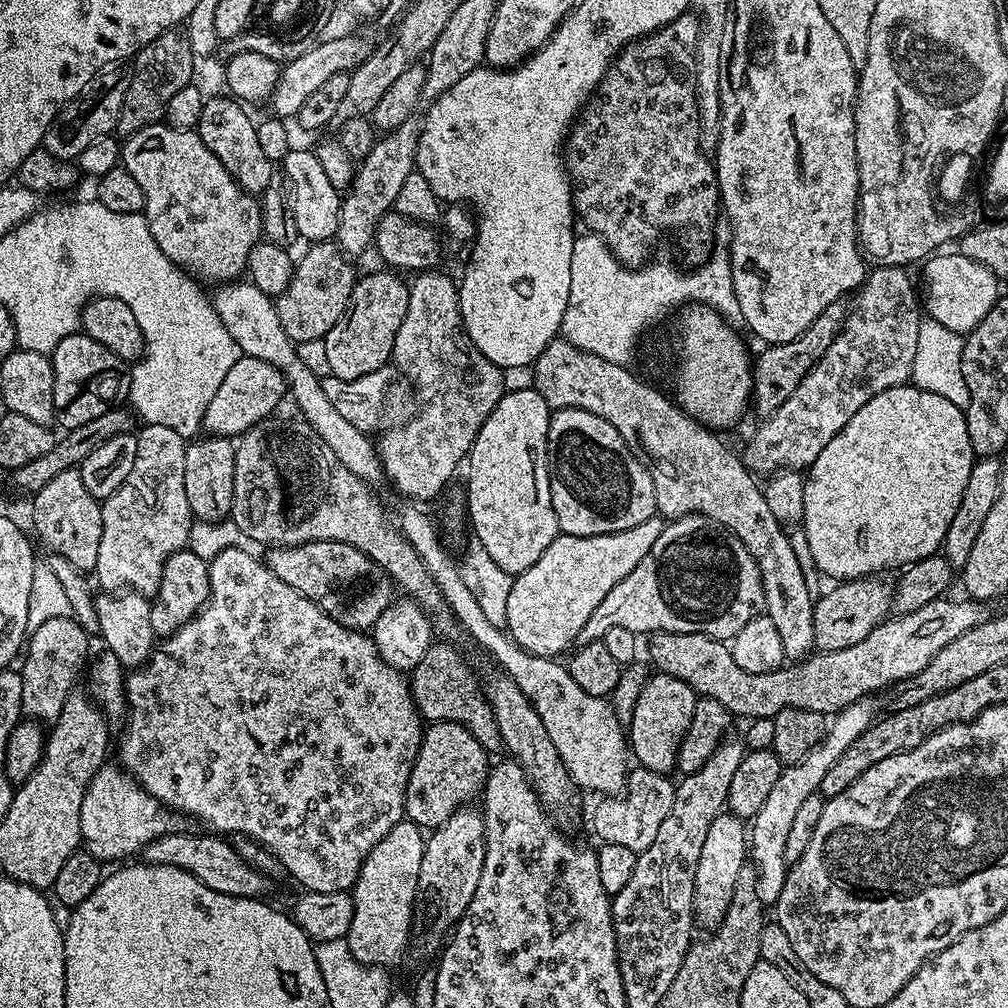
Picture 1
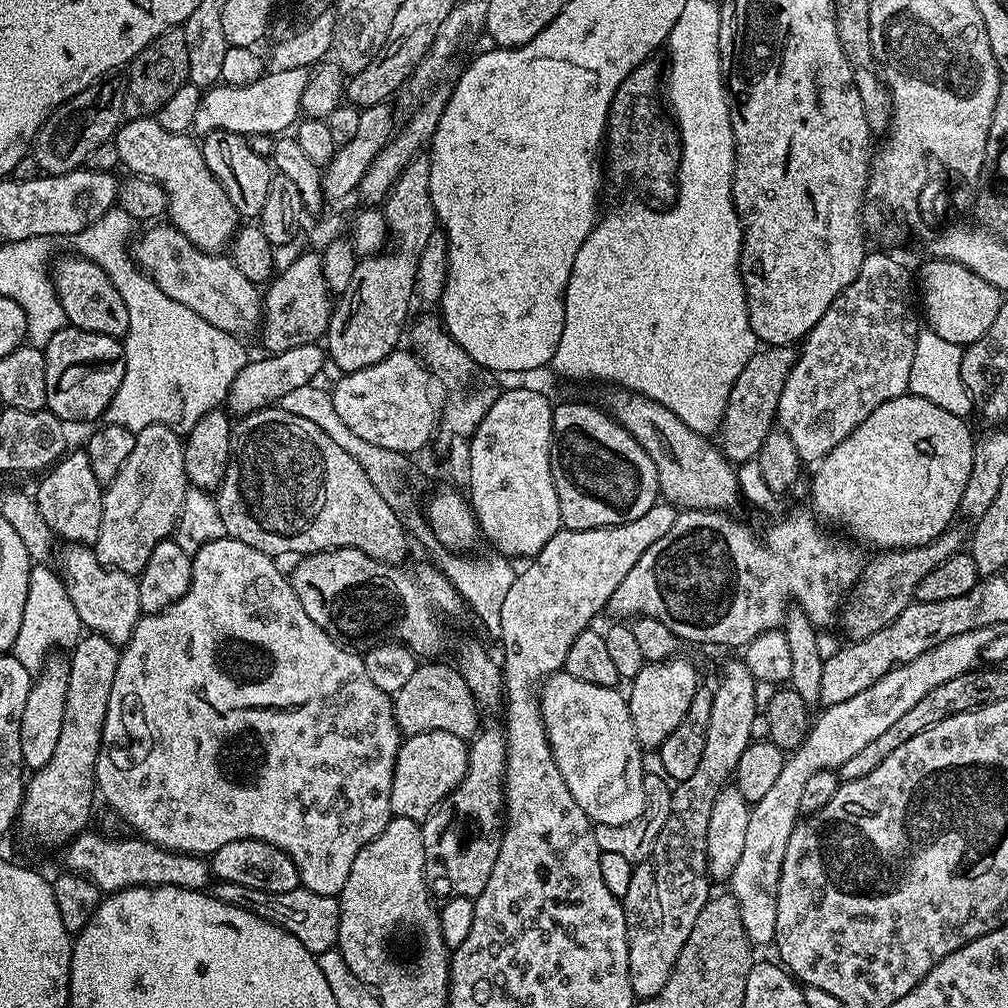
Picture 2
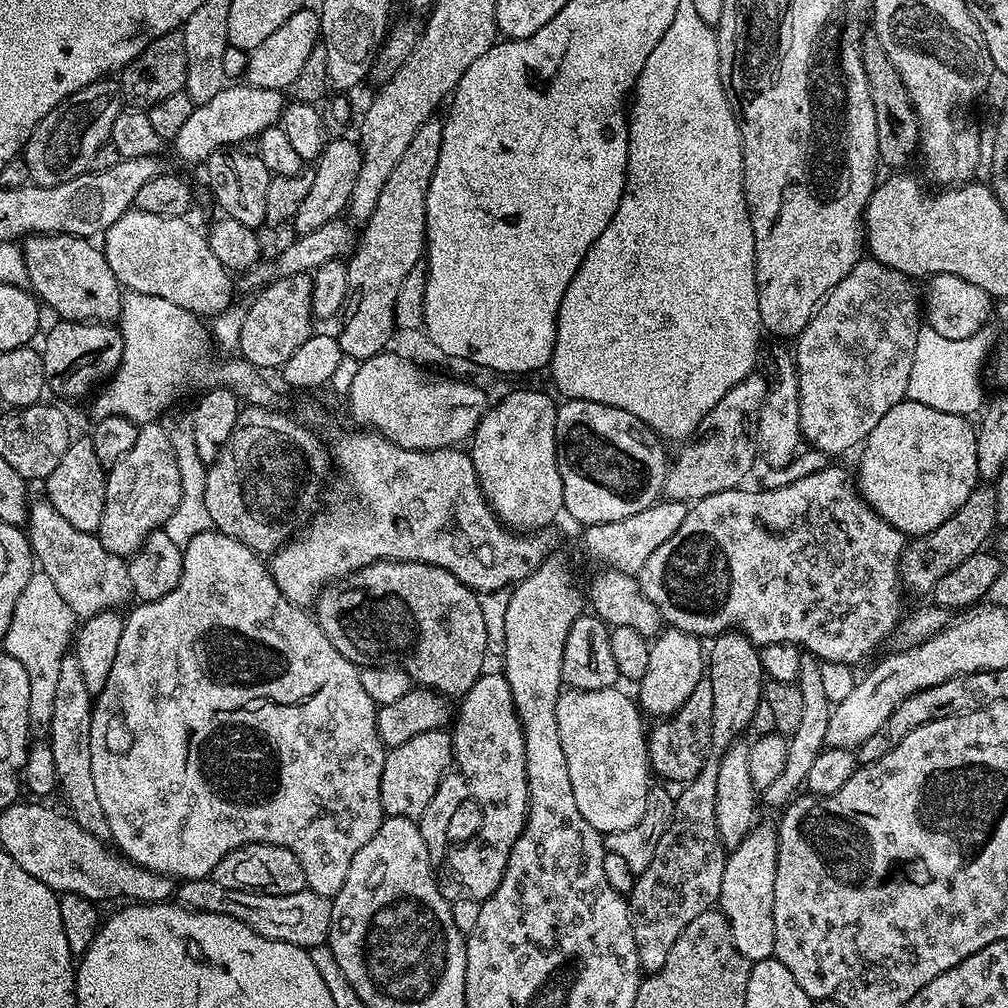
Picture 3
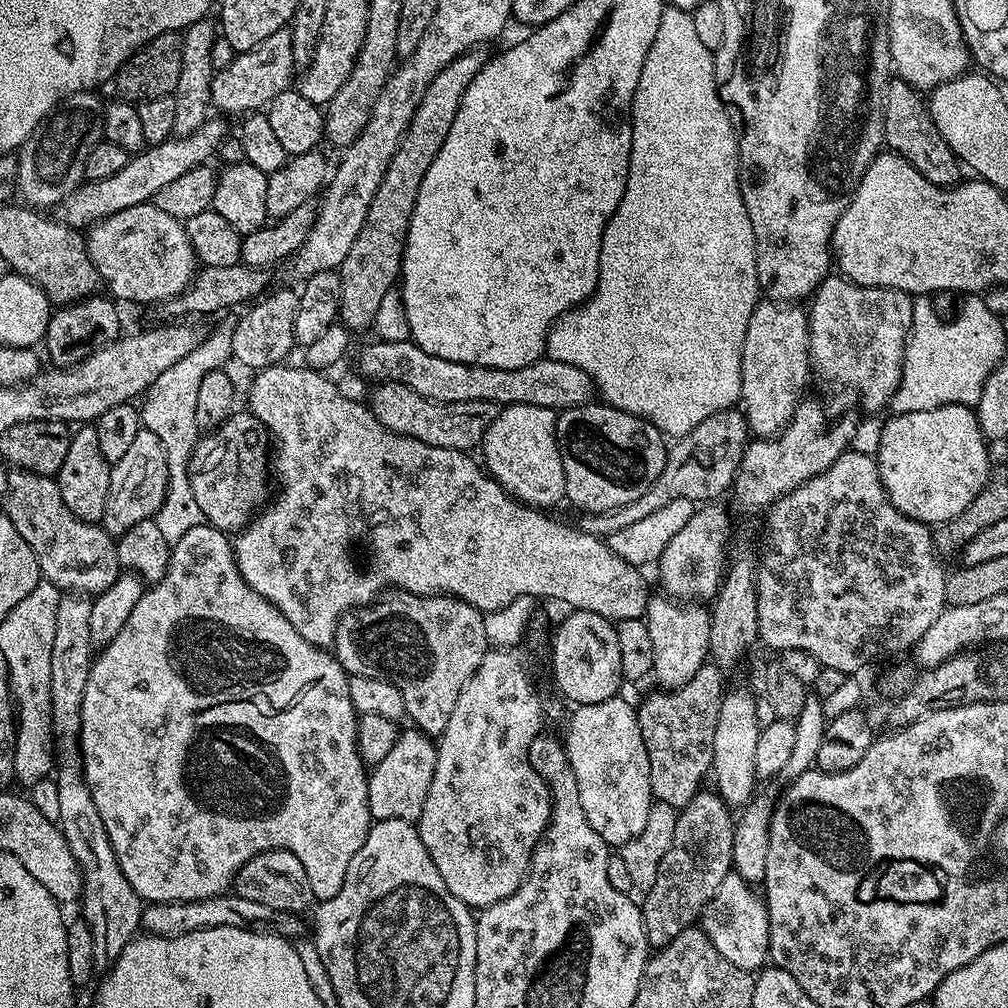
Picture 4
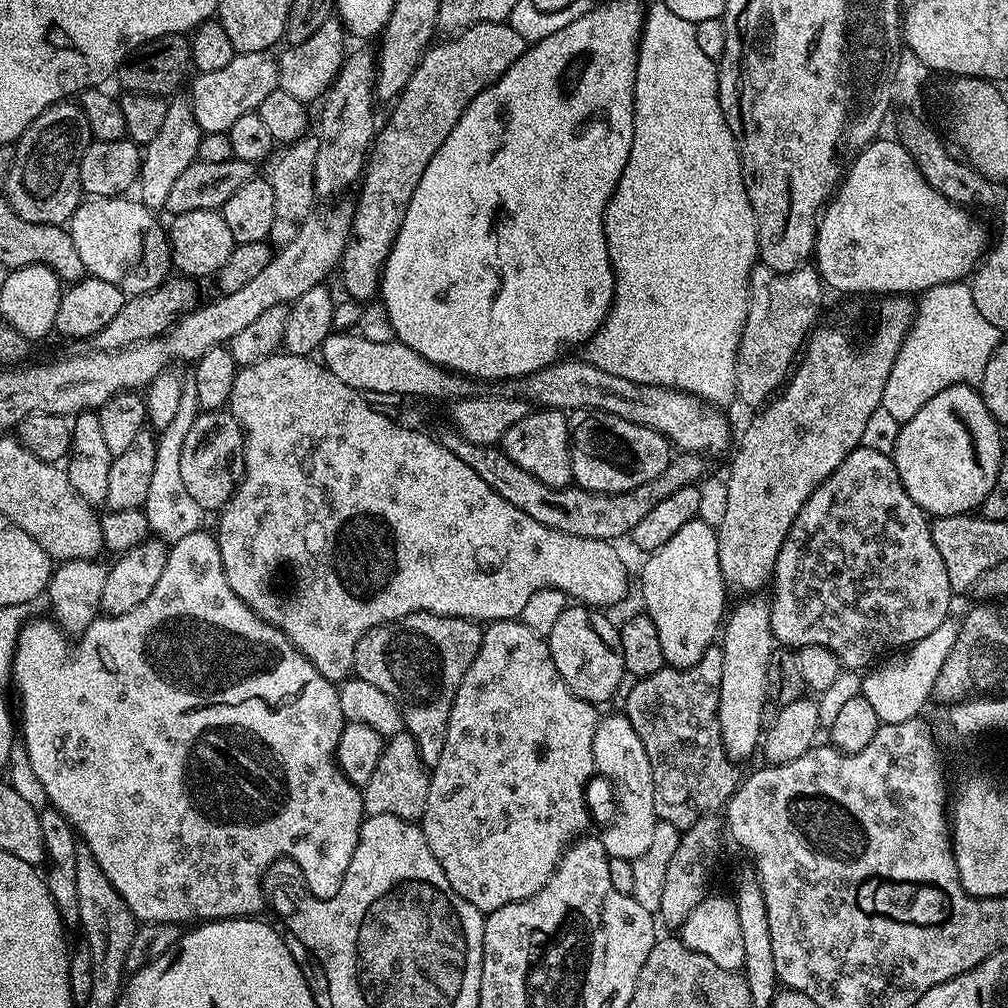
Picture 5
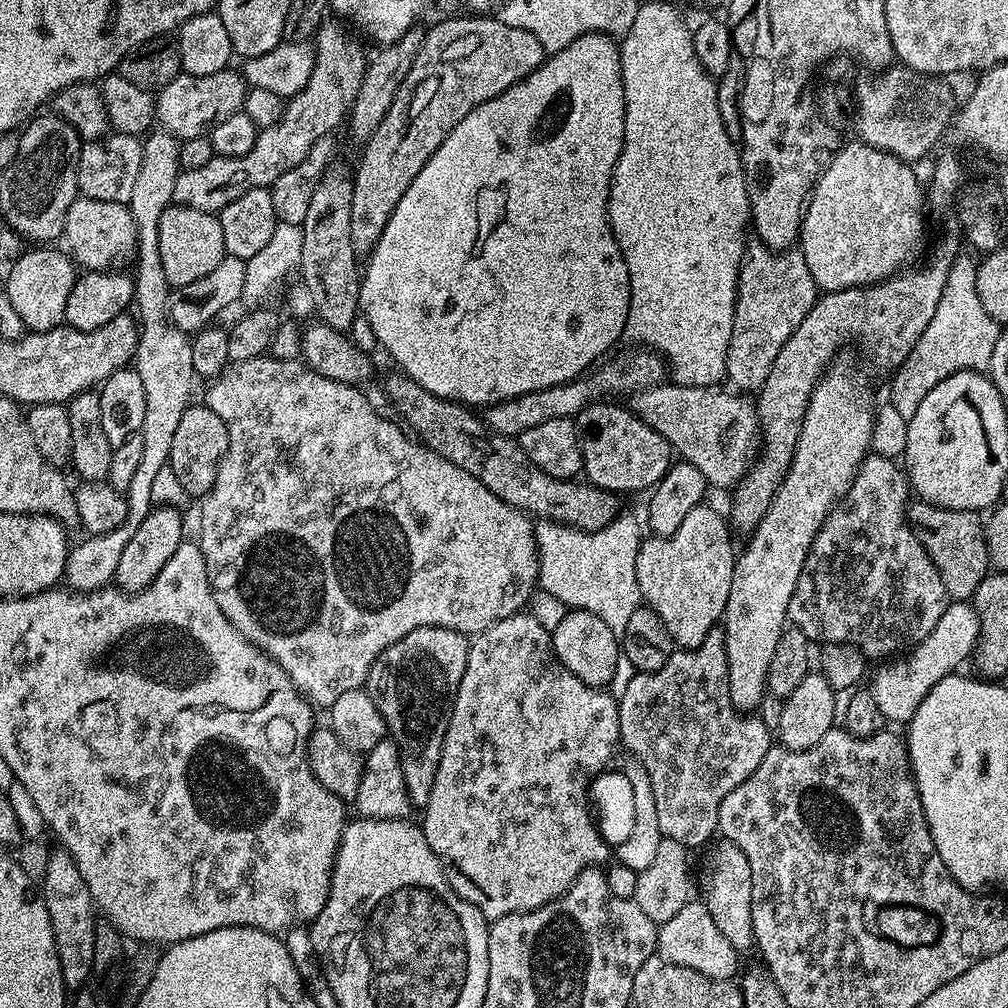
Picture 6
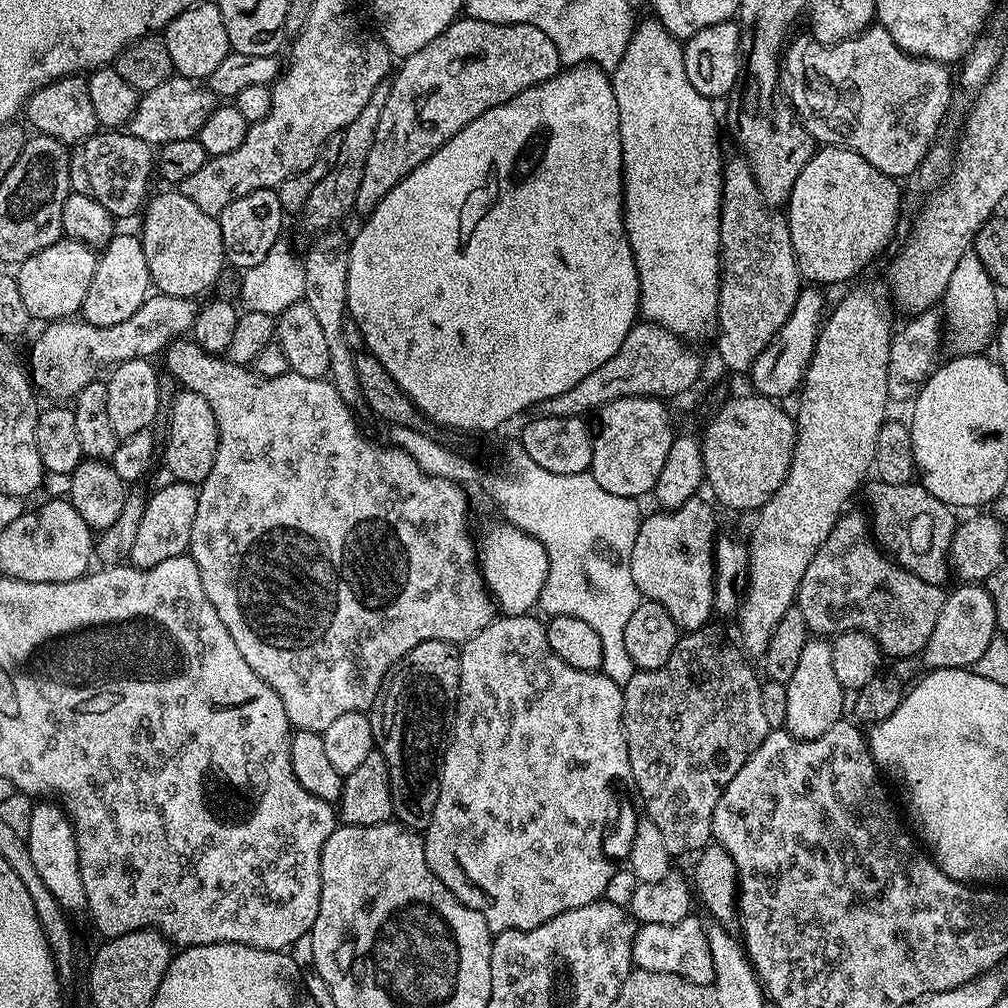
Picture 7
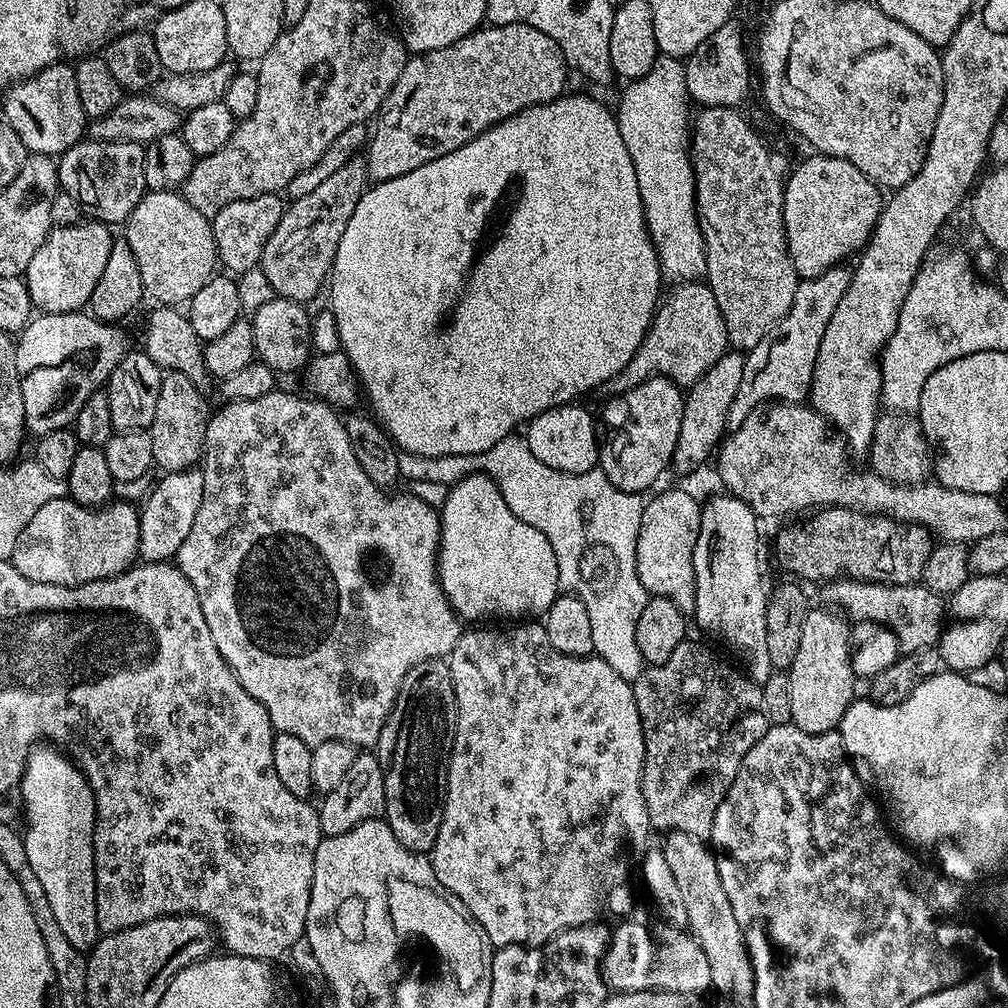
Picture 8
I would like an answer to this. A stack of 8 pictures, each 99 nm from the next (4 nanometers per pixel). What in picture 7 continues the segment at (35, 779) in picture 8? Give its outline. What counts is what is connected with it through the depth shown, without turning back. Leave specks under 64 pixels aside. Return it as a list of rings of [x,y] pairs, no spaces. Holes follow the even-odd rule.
[[[59,803],[51,808],[33,807],[30,818],[30,830],[27,834],[30,859],[34,861],[34,867],[38,869],[38,875],[42,882],[46,882],[46,890],[54,894],[54,898],[64,906],[65,913],[81,911],[82,893],[80,890],[80,871],[78,870],[78,846],[74,843],[76,835],[72,829],[72,821],[68,819],[68,813]]]

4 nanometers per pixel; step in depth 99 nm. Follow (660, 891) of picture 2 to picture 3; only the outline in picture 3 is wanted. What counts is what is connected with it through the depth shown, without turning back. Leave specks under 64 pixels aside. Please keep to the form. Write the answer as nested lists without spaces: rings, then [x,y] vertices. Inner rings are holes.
[[[733,630],[721,632],[711,641],[710,651],[706,656],[706,678],[714,690],[714,722],[710,730],[710,742],[712,743],[708,759],[704,761],[702,770],[690,781],[683,785],[684,788],[675,797],[676,809],[672,815],[672,821],[668,829],[658,838],[658,846],[654,850],[654,858],[650,866],[639,873],[636,877],[636,885],[632,887],[627,897],[632,929],[634,930],[634,942],[638,946],[638,962],[645,973],[654,974],[666,966],[666,957],[670,955],[674,942],[678,942],[678,934],[698,918],[698,914],[709,911],[719,901],[722,890],[722,874],[726,849],[720,841],[718,834],[718,822],[714,818],[714,798],[718,794],[718,766],[720,756],[724,751],[737,743],[739,734],[743,728],[747,729],[752,723],[754,712],[762,700],[762,689],[766,683],[764,667],[760,661],[760,648],[753,644],[743,632]]]

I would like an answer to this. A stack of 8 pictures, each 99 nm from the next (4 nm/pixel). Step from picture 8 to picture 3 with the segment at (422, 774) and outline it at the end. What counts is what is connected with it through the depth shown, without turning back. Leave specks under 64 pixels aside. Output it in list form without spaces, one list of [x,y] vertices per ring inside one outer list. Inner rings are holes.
[[[375,560],[351,576],[328,584],[316,598],[314,619],[326,638],[334,642],[334,650],[352,664],[371,666],[404,652],[402,667],[419,687],[432,688],[449,698],[463,698],[485,671],[484,658],[489,655],[479,602],[476,592],[444,568],[409,560]]]

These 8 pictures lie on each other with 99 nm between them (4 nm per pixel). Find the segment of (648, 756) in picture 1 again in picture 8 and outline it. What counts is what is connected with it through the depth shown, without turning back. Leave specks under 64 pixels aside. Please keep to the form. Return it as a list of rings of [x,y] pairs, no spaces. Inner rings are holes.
[[[668,488],[645,503],[638,530],[636,565],[642,586],[649,597],[670,598],[670,602],[686,614],[696,610],[694,546],[698,542],[701,507],[701,501],[696,501],[690,493],[680,488]]]

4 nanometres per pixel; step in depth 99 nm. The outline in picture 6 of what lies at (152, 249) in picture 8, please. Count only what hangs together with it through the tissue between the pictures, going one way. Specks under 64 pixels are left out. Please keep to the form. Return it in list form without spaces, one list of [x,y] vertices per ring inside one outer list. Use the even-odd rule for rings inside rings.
[[[173,203],[162,214],[162,222],[158,222],[158,251],[162,254],[162,266],[173,289],[216,271],[218,262],[222,262],[226,255],[219,215]]]

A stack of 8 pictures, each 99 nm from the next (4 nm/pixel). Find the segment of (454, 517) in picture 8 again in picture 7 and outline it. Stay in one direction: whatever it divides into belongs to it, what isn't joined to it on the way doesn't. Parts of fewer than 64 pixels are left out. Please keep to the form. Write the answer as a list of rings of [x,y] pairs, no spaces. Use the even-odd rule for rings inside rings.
[[[499,523],[490,525],[478,536],[478,567],[484,577],[484,587],[492,593],[497,609],[506,616],[523,616],[539,605],[542,588],[546,586],[546,550],[542,542],[530,534],[510,523]]]

